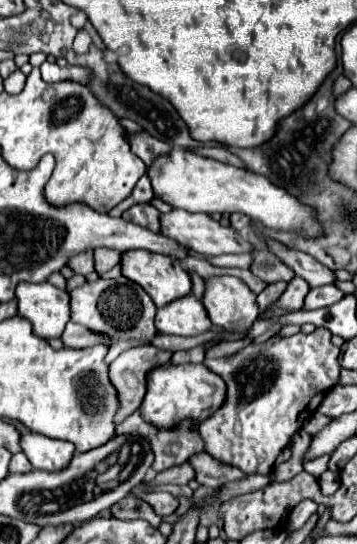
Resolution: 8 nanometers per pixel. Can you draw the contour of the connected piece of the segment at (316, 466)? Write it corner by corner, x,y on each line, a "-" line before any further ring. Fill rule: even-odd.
320,456
320,458
316,458
316,460
310,460
310,462
306,462
304,470
306,470
308,474
320,476
322,472
326,472
326,460
328,460
328,456

